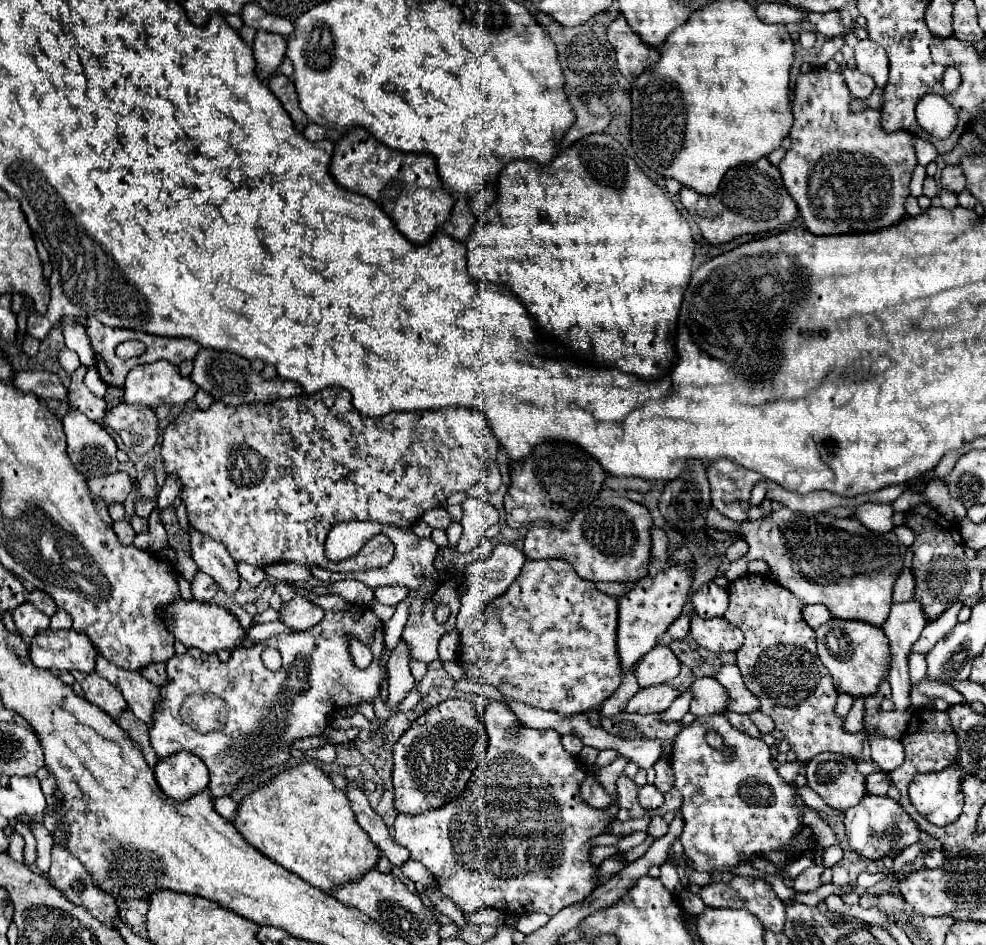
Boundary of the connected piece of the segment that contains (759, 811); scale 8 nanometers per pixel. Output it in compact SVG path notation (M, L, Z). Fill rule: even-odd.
M723 714L705 716L701 720L695 720L685 730L681 730L677 736L677 744L673 748L671 766L675 772L675 788L683 794L681 814L685 818L685 828L679 840L683 844L685 854L693 860L693 868L697 872L723 872L727 868L737 866L743 860L749 862L751 858L771 860L777 852L785 852L791 840L799 834L799 830L805 828L805 802L799 796L799 790L779 776L777 768L773 766L769 746L761 738L751 738L731 728L729 720ZM709 730L717 730L723 736L725 744L735 748L733 758L725 756L721 750L715 750L705 742Z

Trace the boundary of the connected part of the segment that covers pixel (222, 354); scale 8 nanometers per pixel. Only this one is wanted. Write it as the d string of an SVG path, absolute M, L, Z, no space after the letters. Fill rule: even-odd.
M201 348L199 354L195 356L195 368L191 372L191 380L207 390L215 400L227 404L227 406L241 406L241 404L255 404L255 402L273 402L281 398L293 398L299 396L303 390L297 382L283 380L283 378L273 378L265 380L261 374L257 374L251 368L251 362L239 354L225 352L225 350L211 350L211 348Z

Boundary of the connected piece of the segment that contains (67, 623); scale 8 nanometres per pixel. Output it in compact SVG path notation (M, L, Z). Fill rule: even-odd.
M57 610L55 616L51 618L51 628L53 628L53 630L69 630L69 628L71 628L71 620L69 620L67 612Z

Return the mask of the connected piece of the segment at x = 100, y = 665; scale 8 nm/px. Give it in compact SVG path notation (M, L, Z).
M103 656L97 658L97 668L95 672L103 678L107 678L113 686L117 686L121 690L121 694L125 696L129 710L147 726L153 724L153 708L157 708L157 704L161 702L161 694L159 688L155 684L151 684L149 680L145 680L141 676L141 672L129 672L129 670L121 670L115 664L109 664Z

